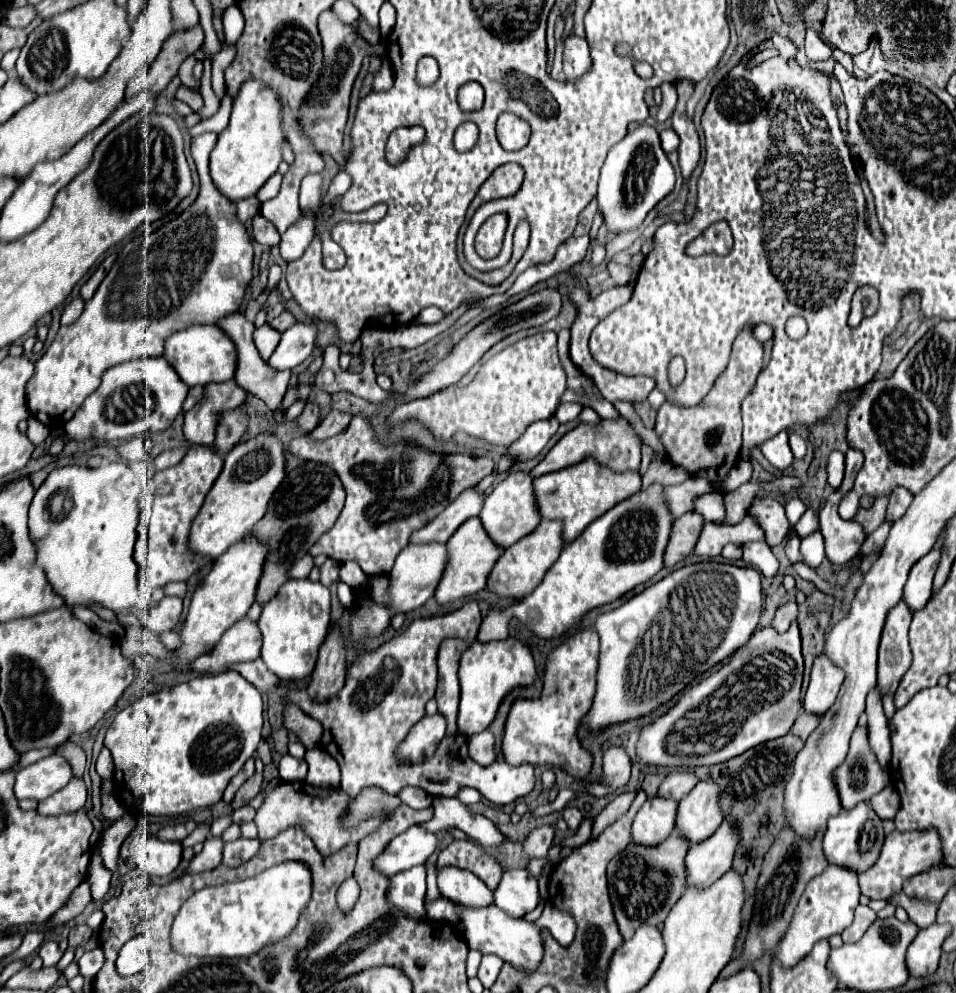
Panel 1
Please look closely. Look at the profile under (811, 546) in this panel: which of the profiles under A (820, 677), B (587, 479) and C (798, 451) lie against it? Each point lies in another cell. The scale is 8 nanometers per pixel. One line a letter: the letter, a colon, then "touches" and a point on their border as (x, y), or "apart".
A: apart
B: apart
C: apart

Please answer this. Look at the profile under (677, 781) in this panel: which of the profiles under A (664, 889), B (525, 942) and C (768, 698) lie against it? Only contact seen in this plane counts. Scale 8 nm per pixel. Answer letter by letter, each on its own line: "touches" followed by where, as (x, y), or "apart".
A: apart
B: apart
C: touches (683, 768)

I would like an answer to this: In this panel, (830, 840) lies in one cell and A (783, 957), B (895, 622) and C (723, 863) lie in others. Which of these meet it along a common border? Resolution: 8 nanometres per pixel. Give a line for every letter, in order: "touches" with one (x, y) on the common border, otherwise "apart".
A: touches (845, 868)
B: apart
C: apart

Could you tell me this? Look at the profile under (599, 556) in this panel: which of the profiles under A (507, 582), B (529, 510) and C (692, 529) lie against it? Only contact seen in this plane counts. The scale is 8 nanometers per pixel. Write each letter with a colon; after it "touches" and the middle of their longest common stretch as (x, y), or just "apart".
A: touches (545, 572)
B: apart
C: touches (667, 543)

